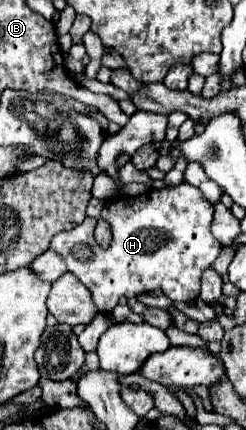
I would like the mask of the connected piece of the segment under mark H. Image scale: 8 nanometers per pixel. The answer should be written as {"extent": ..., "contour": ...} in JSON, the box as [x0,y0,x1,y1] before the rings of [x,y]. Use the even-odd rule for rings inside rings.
{"extent":[50,182,222,314],"contour":[[[184,182],[180,186],[150,190],[136,198],[120,194],[106,200],[102,220],[106,220],[112,228],[108,248],[100,248],[94,240],[94,218],[86,218],[70,232],[60,232],[50,242],[50,250],[58,252],[58,256],[66,260],[68,270],[90,290],[98,312],[108,314],[122,296],[132,298],[150,290],[162,290],[172,302],[190,302],[198,298],[202,270],[214,264],[222,246],[210,232],[210,202],[196,186]],[[76,242],[88,242],[94,250],[90,264],[74,260],[70,250]]]}

